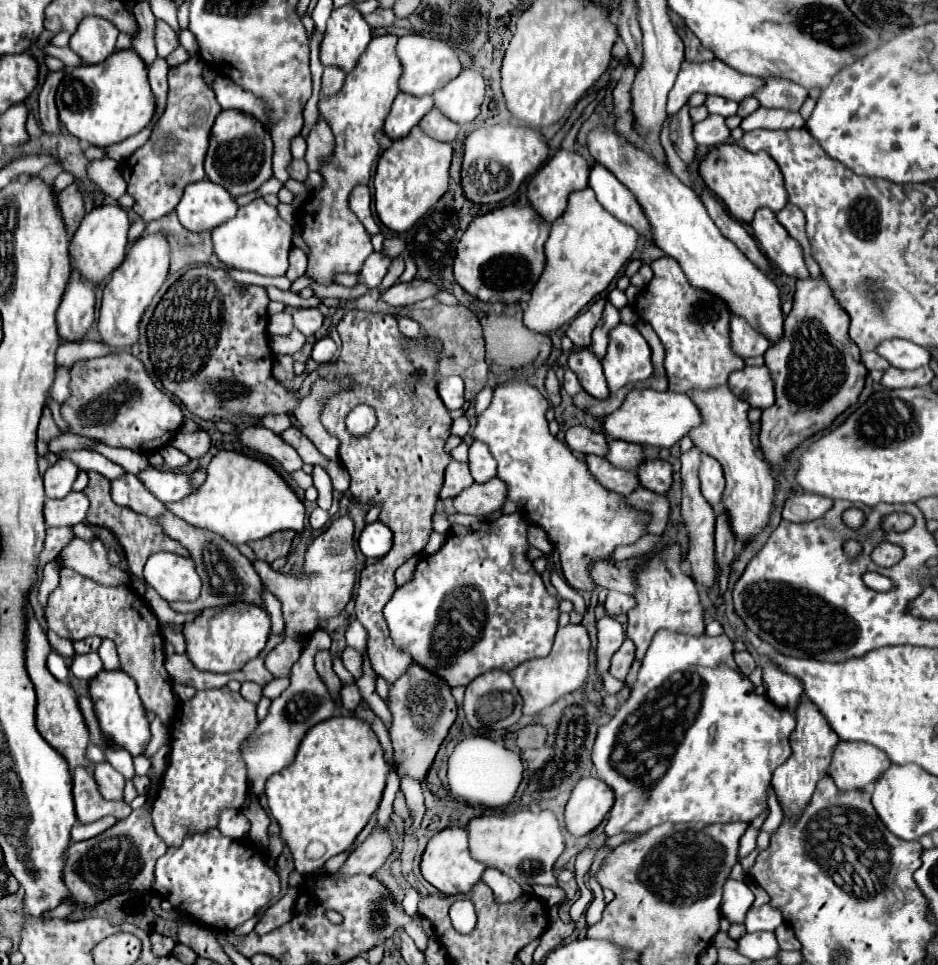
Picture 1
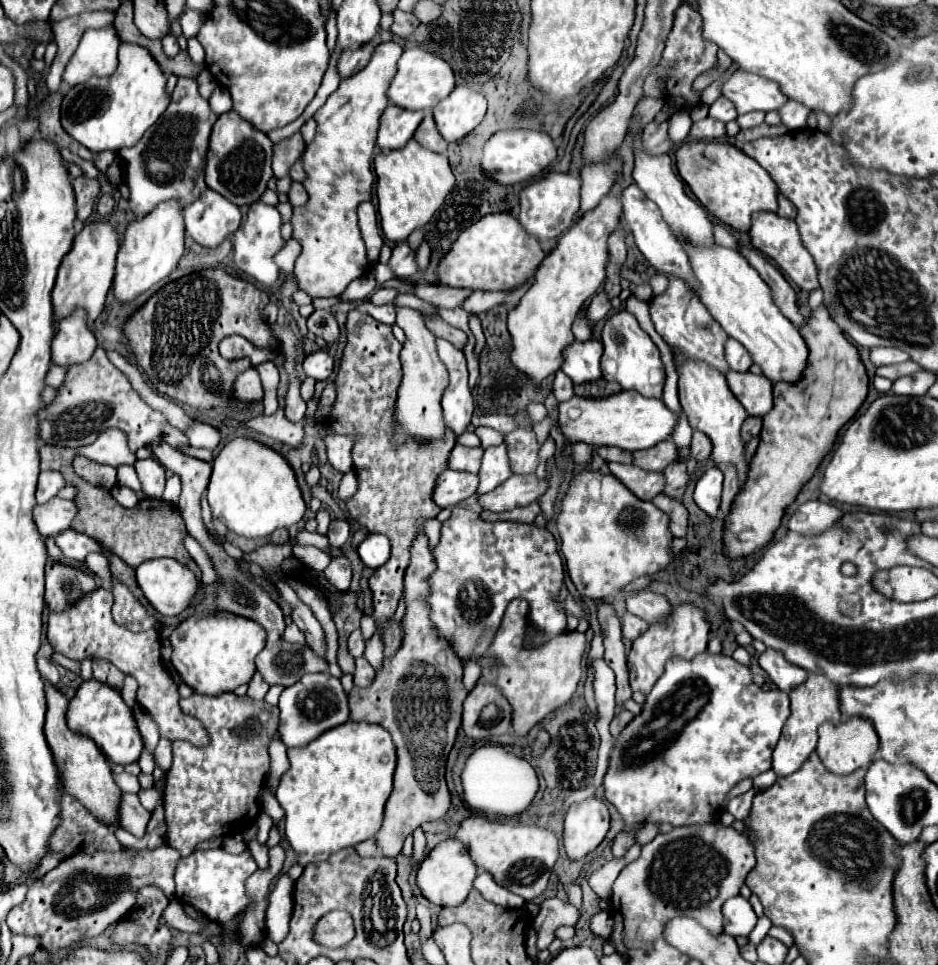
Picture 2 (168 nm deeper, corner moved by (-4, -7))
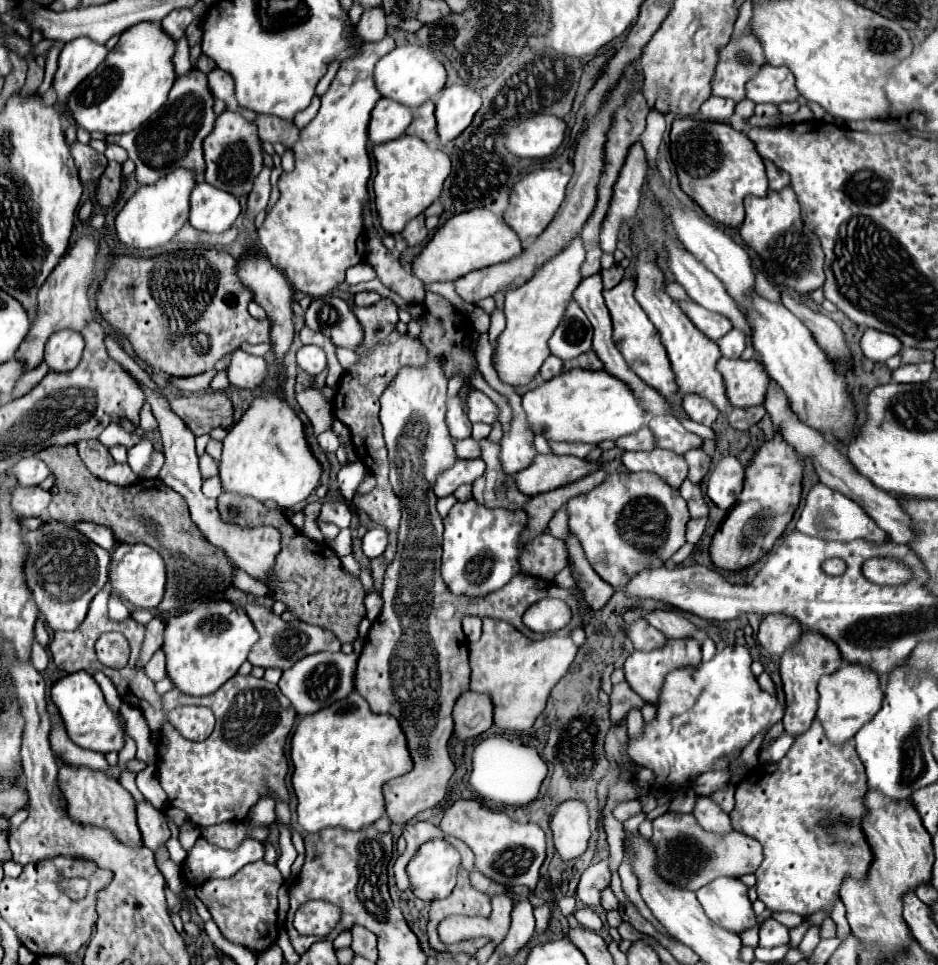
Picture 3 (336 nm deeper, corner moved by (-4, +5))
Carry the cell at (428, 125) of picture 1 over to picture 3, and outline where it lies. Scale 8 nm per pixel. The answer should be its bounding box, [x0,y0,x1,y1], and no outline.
[406,101,438,145]

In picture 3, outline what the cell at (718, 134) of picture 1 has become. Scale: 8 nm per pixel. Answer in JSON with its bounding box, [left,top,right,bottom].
[700,97,734,121]

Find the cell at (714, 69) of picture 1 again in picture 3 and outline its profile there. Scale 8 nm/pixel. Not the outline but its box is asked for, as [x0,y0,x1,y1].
[746,65,798,103]

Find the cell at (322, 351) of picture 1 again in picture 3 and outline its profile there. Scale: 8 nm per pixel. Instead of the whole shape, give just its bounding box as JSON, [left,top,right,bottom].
[298,345,326,375]

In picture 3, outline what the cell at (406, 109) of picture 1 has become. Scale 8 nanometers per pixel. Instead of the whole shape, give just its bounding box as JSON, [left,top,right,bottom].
[368,97,412,145]

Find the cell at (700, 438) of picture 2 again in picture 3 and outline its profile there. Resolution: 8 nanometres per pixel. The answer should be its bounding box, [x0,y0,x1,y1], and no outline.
[684,395,718,427]

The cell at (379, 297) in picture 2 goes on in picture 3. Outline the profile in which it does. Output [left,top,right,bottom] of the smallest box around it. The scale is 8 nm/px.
[354,291,382,307]

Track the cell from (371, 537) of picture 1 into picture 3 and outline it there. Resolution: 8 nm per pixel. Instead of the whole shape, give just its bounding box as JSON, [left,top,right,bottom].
[362,527,386,559]

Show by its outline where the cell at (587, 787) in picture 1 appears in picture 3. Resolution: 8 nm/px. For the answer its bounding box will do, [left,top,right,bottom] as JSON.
[550,799,590,859]

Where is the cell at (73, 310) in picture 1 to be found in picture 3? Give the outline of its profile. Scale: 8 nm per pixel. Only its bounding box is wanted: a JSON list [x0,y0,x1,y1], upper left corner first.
[44,331,84,371]

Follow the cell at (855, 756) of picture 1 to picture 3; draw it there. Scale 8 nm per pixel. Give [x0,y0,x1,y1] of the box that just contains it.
[816,663,884,745]

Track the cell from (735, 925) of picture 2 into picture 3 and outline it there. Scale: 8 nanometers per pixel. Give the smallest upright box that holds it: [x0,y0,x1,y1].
[696,877,756,933]

